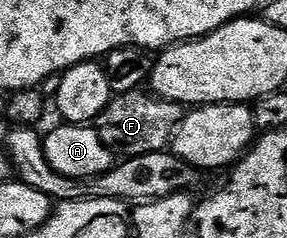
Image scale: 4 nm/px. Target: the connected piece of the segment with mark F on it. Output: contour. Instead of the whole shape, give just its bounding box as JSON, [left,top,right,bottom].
[93,89,184,157]

